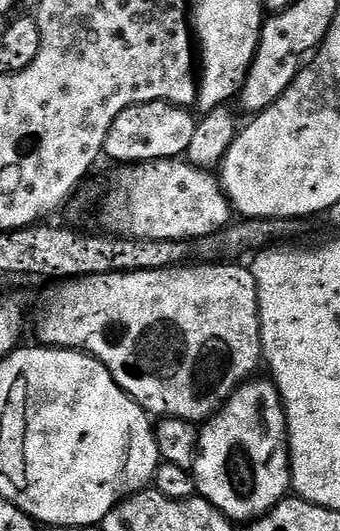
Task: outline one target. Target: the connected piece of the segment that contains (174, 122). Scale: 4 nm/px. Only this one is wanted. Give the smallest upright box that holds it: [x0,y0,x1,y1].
[103,101,196,163]

